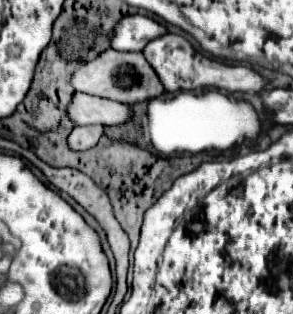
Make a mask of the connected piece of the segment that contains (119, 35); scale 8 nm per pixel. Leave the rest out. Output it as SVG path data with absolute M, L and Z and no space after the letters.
M124 16L114 30L112 48L122 52L142 52L150 40L168 34L168 30L148 16Z

